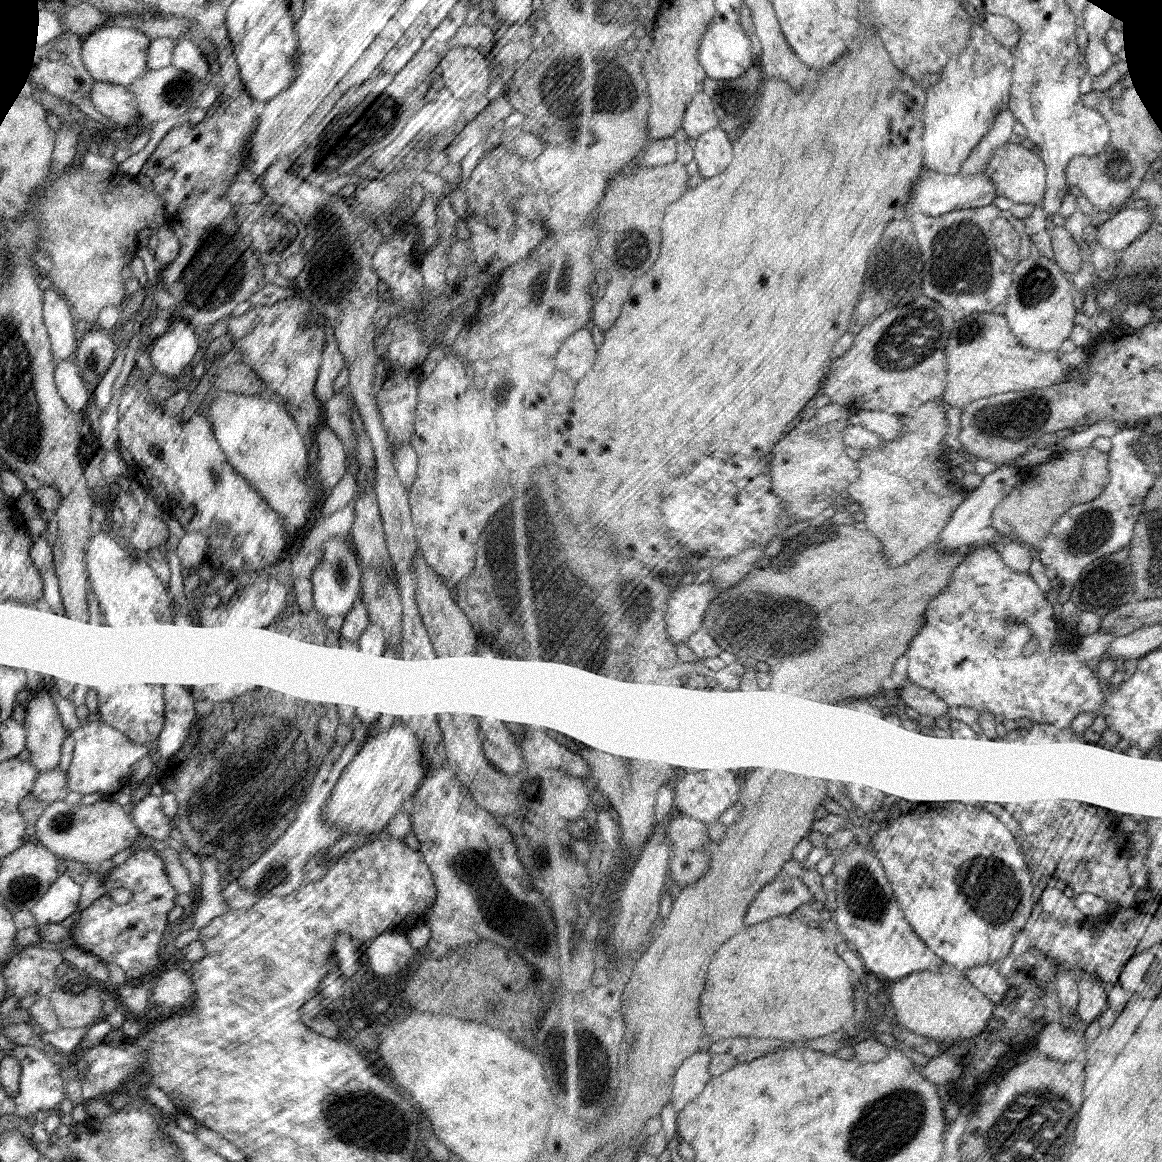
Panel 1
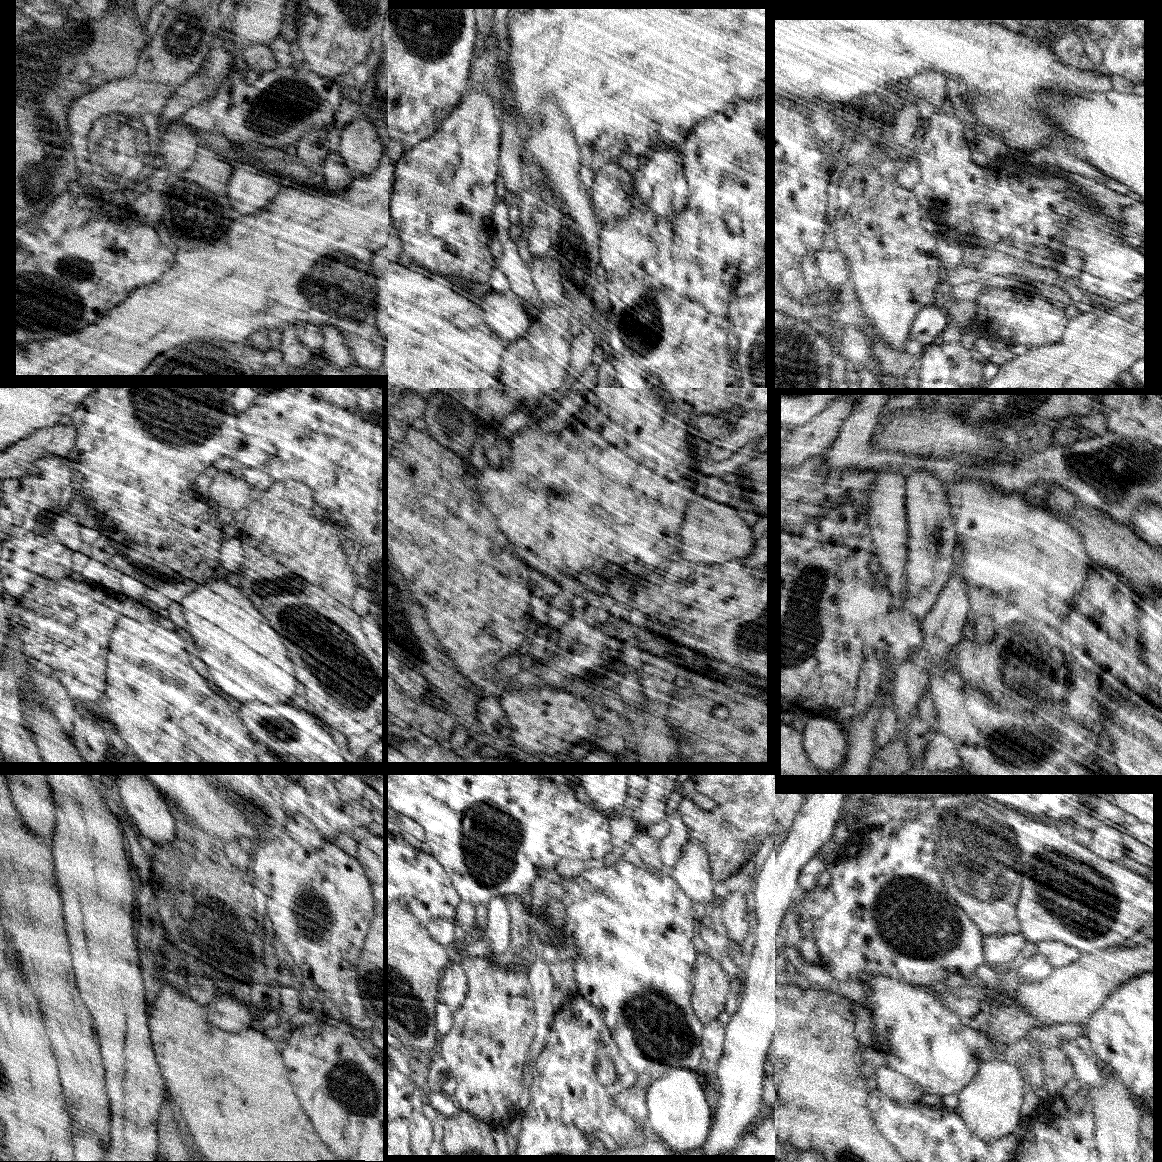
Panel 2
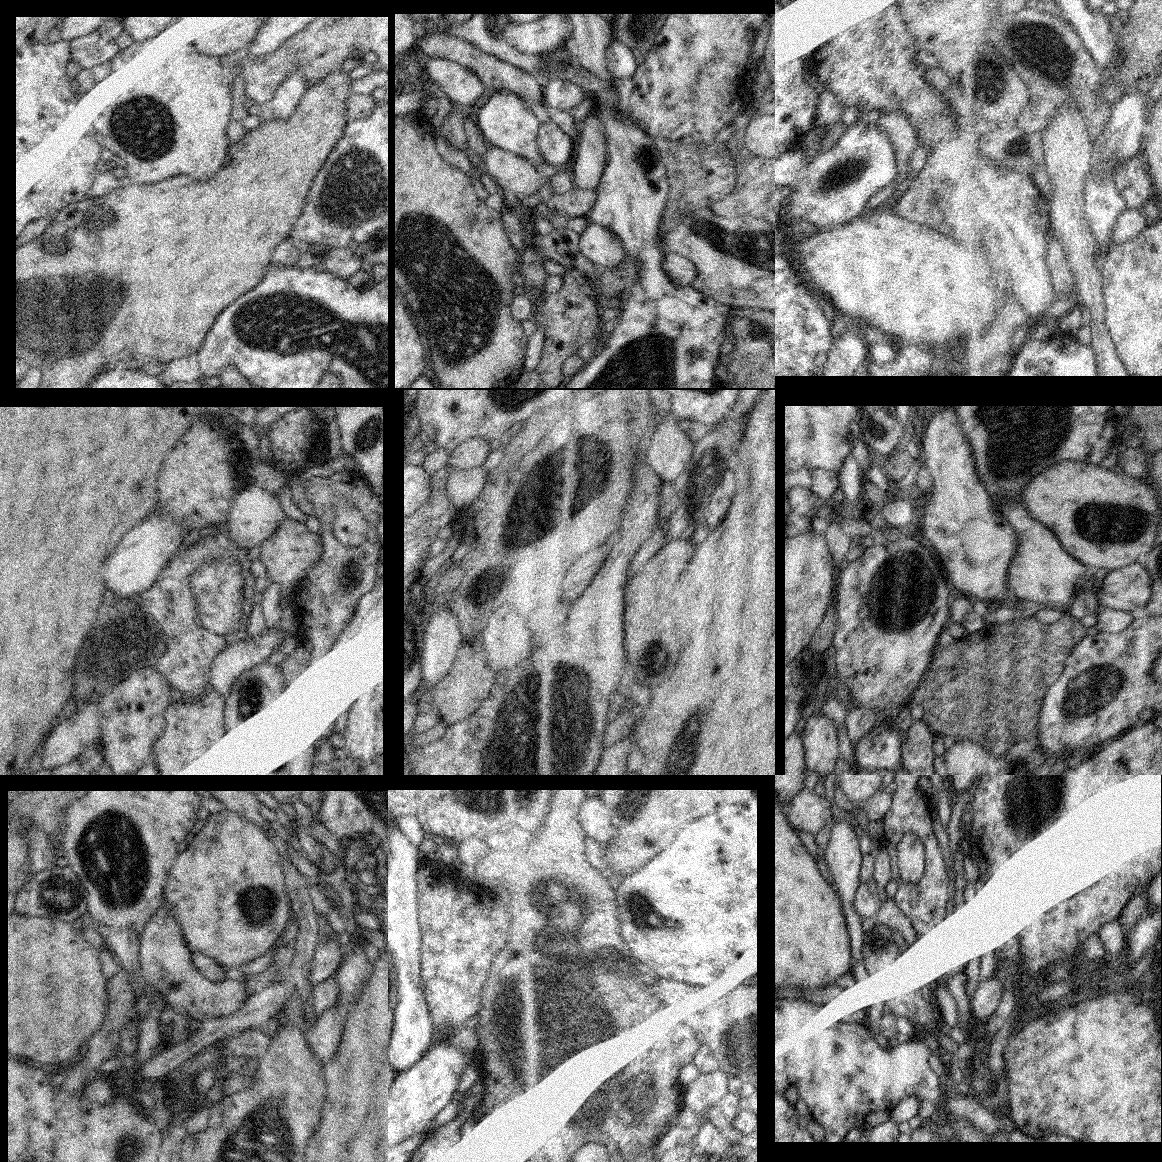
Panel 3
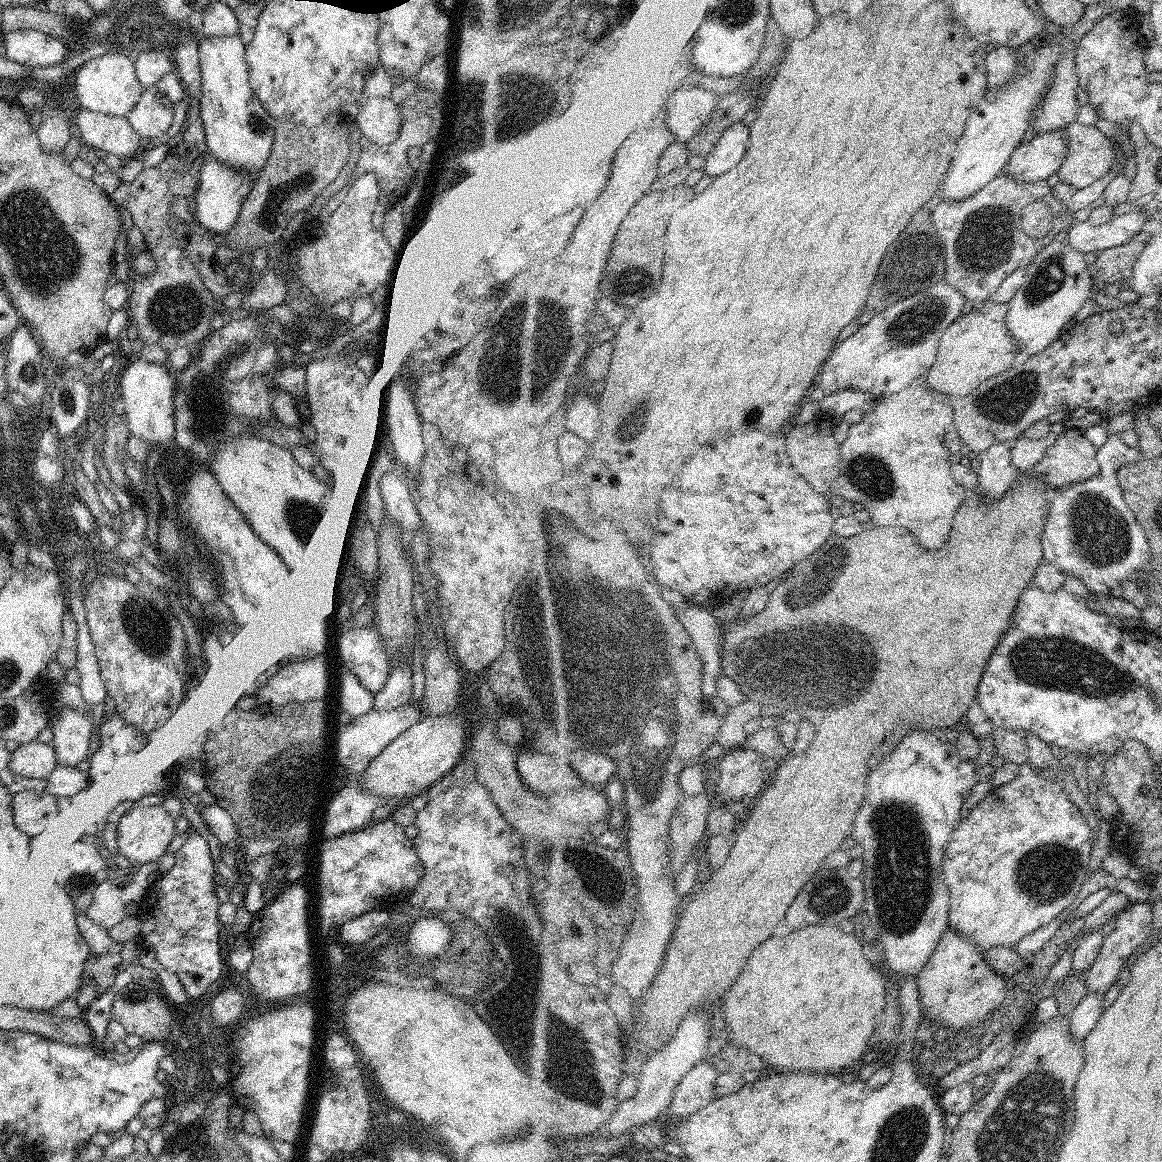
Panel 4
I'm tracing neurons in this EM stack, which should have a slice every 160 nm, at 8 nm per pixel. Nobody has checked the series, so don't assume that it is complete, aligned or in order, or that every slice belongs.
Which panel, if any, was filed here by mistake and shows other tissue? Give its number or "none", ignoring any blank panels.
2

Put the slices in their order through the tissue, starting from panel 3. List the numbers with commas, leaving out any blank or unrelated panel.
3, 4, 1

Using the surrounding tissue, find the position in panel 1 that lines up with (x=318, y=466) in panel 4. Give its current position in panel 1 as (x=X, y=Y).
(x=324, y=423)

